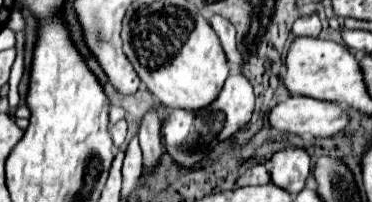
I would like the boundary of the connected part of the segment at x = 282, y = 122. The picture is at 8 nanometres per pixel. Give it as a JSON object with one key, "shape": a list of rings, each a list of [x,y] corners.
{"shape":[[[289,97],[269,111],[269,125],[287,135],[331,137],[347,125],[347,113],[337,103]]]}

